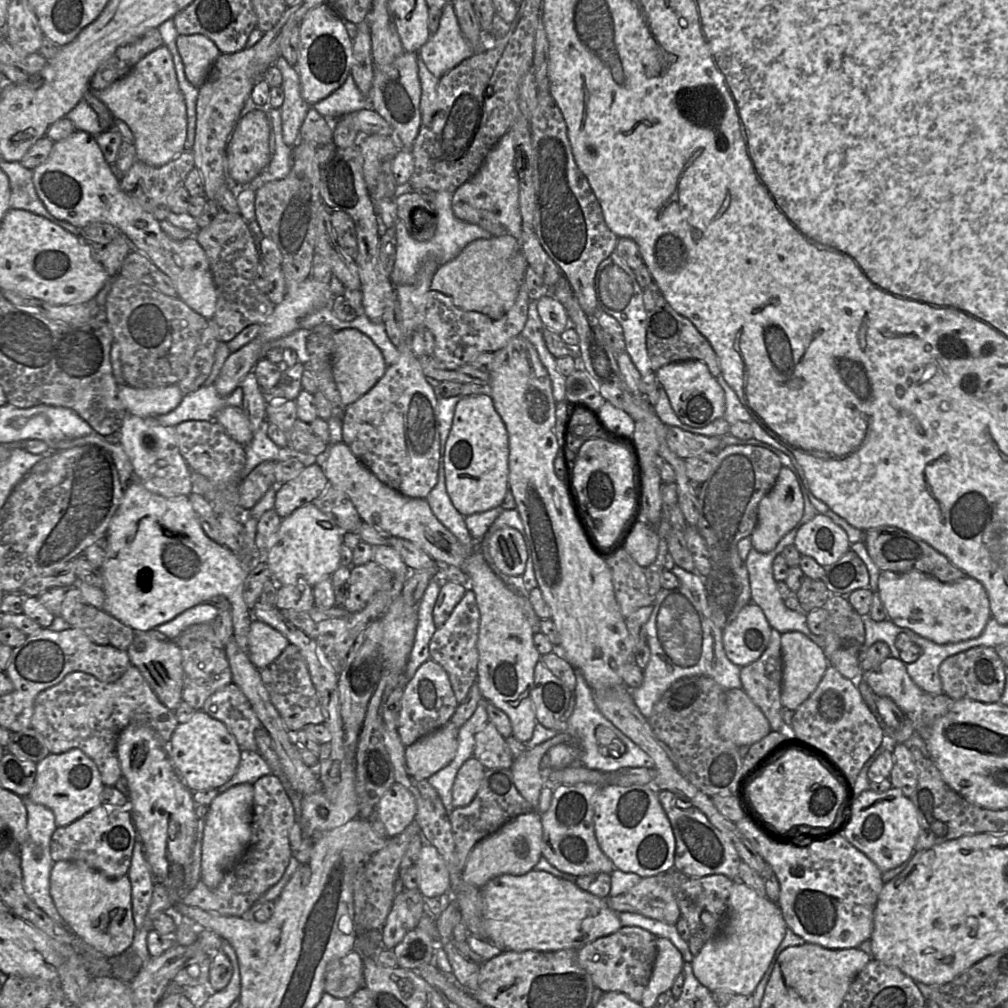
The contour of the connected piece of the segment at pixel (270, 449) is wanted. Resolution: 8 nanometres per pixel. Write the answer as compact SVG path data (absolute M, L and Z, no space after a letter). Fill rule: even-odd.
M263 423L262 427L254 433L252 441L245 446L246 462L240 473L241 482L250 474L250 472L264 461L283 461L289 458L299 459L305 466L318 463L323 466L329 456L329 447L317 457L308 452L301 452L293 449L290 445L280 447L276 445L267 435L268 423Z

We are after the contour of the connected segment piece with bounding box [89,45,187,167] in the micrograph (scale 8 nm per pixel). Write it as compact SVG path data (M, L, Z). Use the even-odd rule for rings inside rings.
M161 46L139 60L122 78L103 90L89 90L110 110L114 118L124 121L134 134L137 160L159 167L167 164L184 151L187 137L187 111L179 88L173 58L166 46Z

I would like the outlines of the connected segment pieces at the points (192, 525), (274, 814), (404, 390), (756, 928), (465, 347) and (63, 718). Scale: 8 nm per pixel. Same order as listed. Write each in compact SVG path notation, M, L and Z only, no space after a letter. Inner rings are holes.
M134 477L124 488L121 504L106 533L107 554L100 568L105 594L103 610L135 632L143 632L221 595L230 602L233 638L248 653L253 618L244 602L244 585L251 566L264 556L255 546L258 520L250 517L240 522L244 524L244 556L205 534L188 496L165 498L148 491Z
M272 773L260 777L252 785L254 798L252 835L249 845L239 861L225 873L223 880L216 888L210 889L202 880L199 880L182 900L184 904L225 916L244 916L253 903L284 873L292 856L289 843L289 830L295 823L292 803L280 778Z
M395 285L402 313L402 342L399 359L387 367L384 375L363 396L346 408L343 418L343 442L381 482L404 496L426 499L438 482L440 458L439 407L435 389L424 375L418 356L412 350L415 308L411 302L412 285Z
M734 881L722 931L708 940L692 960L695 977L711 992L753 994L782 942L787 927L777 903L768 897L759 896L743 882Z
M523 280L512 307L500 319L492 319L481 312L462 310L453 303L449 296L430 290L427 294L424 328L434 335L433 356L445 364L463 366L470 364L481 353L495 352L504 348L524 329L530 302L531 299L526 292Z
M130 665L125 673L112 683L101 682L94 676L81 671L67 674L61 682L36 696L31 727L45 739L51 754L65 753L73 748L80 749L95 763L102 783L109 787L114 786L122 776L116 744L120 732L132 720L146 720L157 736L167 744L167 747L173 731L178 725L174 712L159 701L140 671Z

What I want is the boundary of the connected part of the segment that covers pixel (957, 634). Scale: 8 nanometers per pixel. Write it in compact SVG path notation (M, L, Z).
M917 570L907 573L881 571L878 593L886 609L887 619L937 644L976 638L991 618L986 589L978 580L967 575L954 582L944 583Z

